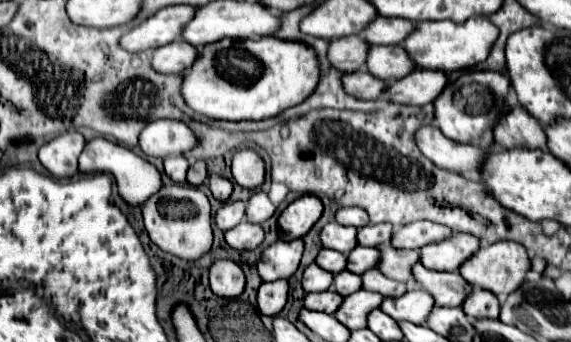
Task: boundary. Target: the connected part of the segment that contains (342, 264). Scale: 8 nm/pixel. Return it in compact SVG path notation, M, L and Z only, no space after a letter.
M320 249L318 257L316 257L316 265L330 273L340 273L346 269L346 255L338 253L334 249Z

